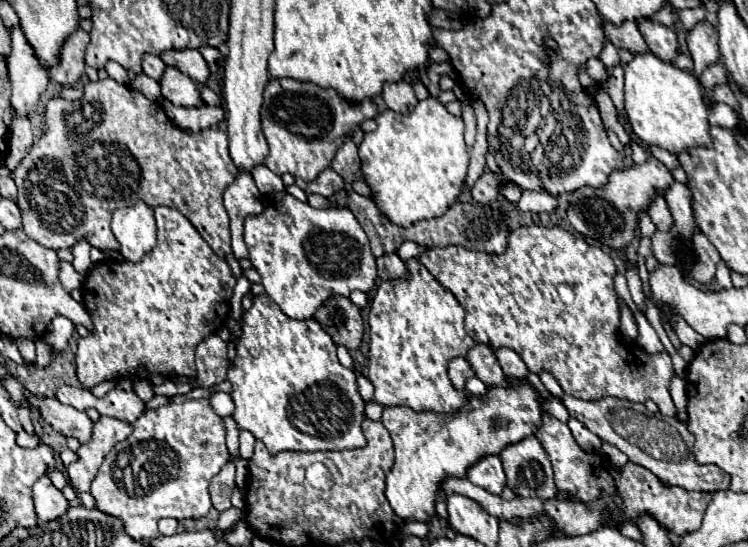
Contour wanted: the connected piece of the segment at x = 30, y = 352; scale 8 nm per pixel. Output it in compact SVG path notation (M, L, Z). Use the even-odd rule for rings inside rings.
M20 339L20 341L16 341L16 345L18 345L18 349L20 349L22 357L24 357L28 363L34 363L34 359L36 359L34 343L32 343L32 341L24 341L24 339Z

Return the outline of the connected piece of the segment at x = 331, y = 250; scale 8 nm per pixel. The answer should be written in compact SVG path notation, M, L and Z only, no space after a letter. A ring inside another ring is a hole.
M286 195L280 203L266 207L258 217L248 217L244 223L244 241L250 251L254 269L262 275L266 295L280 307L280 311L292 319L312 319L314 311L332 295L350 295L360 289L372 291L376 285L376 259L370 251L370 241L350 209L314 209L308 203Z

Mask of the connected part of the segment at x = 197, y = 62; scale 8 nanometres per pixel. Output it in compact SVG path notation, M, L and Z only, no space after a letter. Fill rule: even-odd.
M184 49L184 51L166 51L162 55L162 61L170 67L176 67L184 75L188 75L194 83L204 85L204 81L210 77L210 67L196 49Z

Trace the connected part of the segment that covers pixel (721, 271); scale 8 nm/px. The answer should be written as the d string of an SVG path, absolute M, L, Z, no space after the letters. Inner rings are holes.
M720 261L718 267L716 267L716 281L718 281L718 285L724 287L724 289L730 289L730 287L732 287L732 281L730 281L730 269L728 269L728 265L726 265L724 261Z

